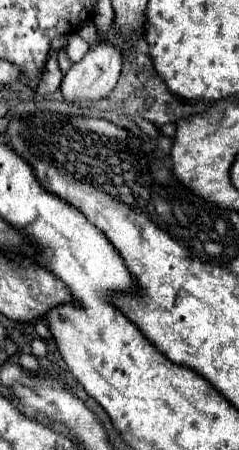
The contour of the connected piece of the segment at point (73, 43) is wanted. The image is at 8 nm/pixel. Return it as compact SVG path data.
M78 34L69 36L66 52L73 63L80 61L88 49L89 45Z

